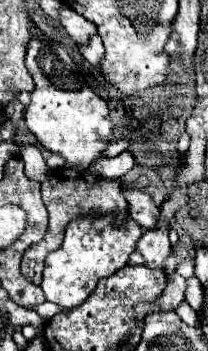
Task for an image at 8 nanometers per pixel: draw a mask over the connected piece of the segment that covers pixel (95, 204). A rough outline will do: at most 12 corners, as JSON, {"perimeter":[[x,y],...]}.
{"perimeter":[[68,168],[42,182],[50,214],[22,274],[42,282],[44,258],[84,214],[128,214],[120,184]]}

